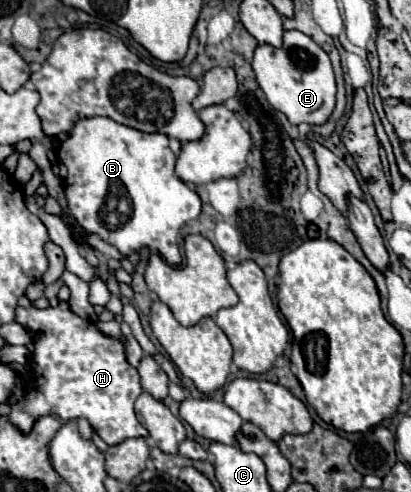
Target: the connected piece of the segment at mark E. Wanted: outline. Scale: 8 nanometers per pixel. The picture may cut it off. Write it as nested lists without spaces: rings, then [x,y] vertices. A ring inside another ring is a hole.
[[[298,30],[284,32],[284,46],[272,48],[260,44],[254,52],[252,68],[268,102],[278,112],[286,114],[292,124],[324,124],[336,104],[336,78],[328,54],[306,34]]]

